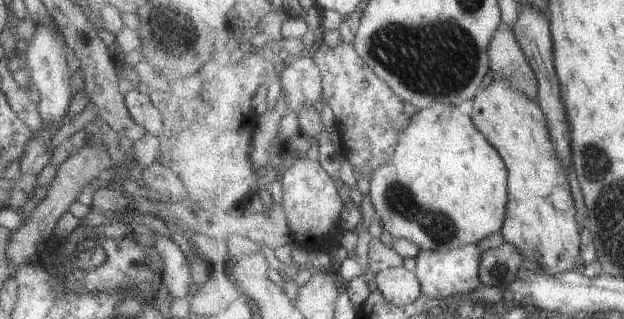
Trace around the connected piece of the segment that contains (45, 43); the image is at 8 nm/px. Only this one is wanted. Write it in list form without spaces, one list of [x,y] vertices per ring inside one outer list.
[[[39,24],[35,25],[33,36],[27,43],[28,47],[25,52],[27,65],[29,66],[29,77],[32,87],[34,87],[40,95],[41,100],[37,104],[37,112],[41,118],[41,126],[62,126],[63,117],[69,108],[69,100],[71,97],[69,89],[70,71],[67,67],[67,51],[65,40],[59,32],[59,28],[55,24]]]

